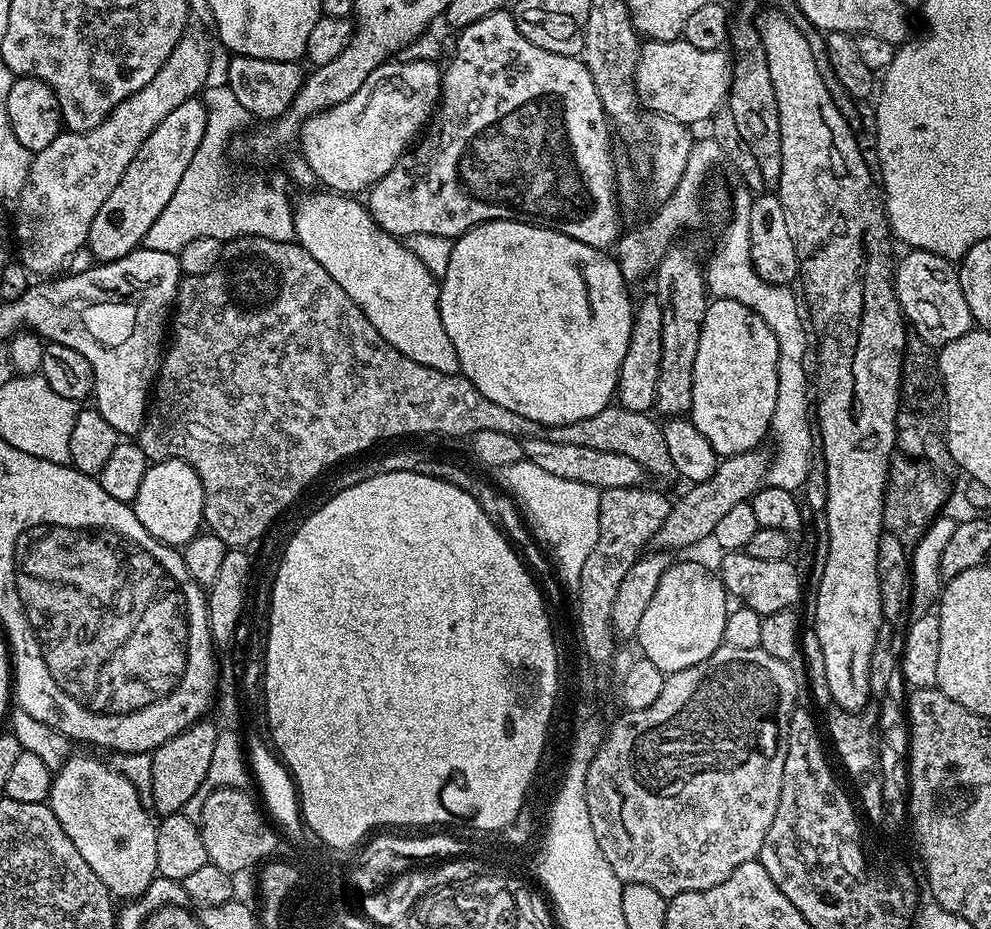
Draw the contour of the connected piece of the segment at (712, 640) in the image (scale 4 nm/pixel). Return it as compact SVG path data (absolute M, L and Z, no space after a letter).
M692 560L681 564L672 562L662 574L654 598L650 598L646 614L642 614L642 622L638 622L634 640L644 651L641 652L643 659L654 662L658 670L665 674L686 670L698 666L698 662L706 662L706 658L724 643L729 611L730 597L713 569L711 572L706 565L695 564Z

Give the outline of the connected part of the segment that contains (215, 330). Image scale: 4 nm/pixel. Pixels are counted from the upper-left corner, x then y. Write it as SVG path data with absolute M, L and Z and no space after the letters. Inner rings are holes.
M239 236L231 241L232 260L225 259L212 271L201 276L184 276L176 295L174 315L170 320L170 343L162 356L159 373L154 381L154 399L149 403L144 424L140 427L138 443L150 462L171 460L173 458L189 464L198 474L204 491L204 524L207 531L213 532L229 549L247 549L256 539L269 531L268 527L279 518L300 495L304 496L310 477L319 472L324 464L344 456L344 453L355 452L376 436L388 436L389 433L407 431L440 431L445 438L464 436L470 438L475 432L497 432L510 434L517 438L541 436L550 442L570 442L570 446L590 446L594 450L610 450L610 454L626 454L626 458L634 458L634 462L651 466L651 464L670 465L670 453L666 447L663 427L655 424L647 412L635 412L619 406L609 406L598 410L594 418L586 418L573 424L549 424L547 426L534 422L530 418L522 418L522 414L514 414L514 410L506 410L498 402L486 398L482 390L478 390L464 375L451 372L442 374L430 366L422 366L422 362L414 362L414 358L406 358L374 326L370 326L370 318L358 310L354 298L314 262L314 258L299 244L293 242L274 242L261 236Z

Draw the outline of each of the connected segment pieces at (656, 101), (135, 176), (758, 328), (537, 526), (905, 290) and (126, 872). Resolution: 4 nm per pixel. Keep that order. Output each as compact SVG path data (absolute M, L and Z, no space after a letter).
M683 38L678 40L645 39L640 46L638 66L636 67L636 93L640 95L643 107L658 115L665 121L673 120L679 124L695 126L705 120L711 121L718 109L728 99L728 87L732 85L732 60L727 51L700 50L698 46L690 46Z
M193 98L170 110L170 114L154 126L154 134L142 142L138 154L134 154L134 162L126 166L126 174L122 174L118 186L110 190L110 198L102 202L98 214L94 214L94 222L90 222L86 248L97 261L117 260L143 245L146 230L150 230L154 218L166 210L174 190L178 190L178 182L182 182L182 174L186 174L186 166L190 166L190 158L198 154L198 146L206 134L207 117L203 99Z
M713 299L708 305L706 318L702 322L702 338L698 338L698 358L694 358L694 398L692 399L692 410L690 413L694 426L698 426L698 430L702 430L702 434L705 436L706 442L710 442L710 446L714 446L717 457L723 458L725 456L733 456L734 454L746 454L747 452L757 451L763 445L760 443L766 440L766 437L769 435L777 398L778 338L774 338L770 326L766 326L766 322L762 322L762 318L757 312L750 310L750 306L742 306L742 302L737 300Z
M529 460L510 462L498 470L499 487L515 503L516 508L527 520L532 539L544 541L552 551L551 571L568 590L575 590L582 578L582 565L594 542L598 542L598 510L600 509L601 489L586 486L586 482L570 482L570 478L558 478L555 474L534 466Z
M919 250L905 251L905 256L899 257L895 265L894 283L896 297L900 303L900 310L904 319L910 325L917 337L929 346L943 346L954 342L954 338L962 338L967 332L973 331L974 321L970 314L970 306L966 306L966 294L962 294L962 282L957 265L951 260L942 258L933 252Z
M76 754L69 755L68 759L64 761L64 765L62 765L62 767L60 768L55 769L54 775L52 777L52 789L48 791L47 803L54 810L54 814L58 818L58 822L62 822L62 830L66 830L66 838L70 838L70 842L74 842L74 846L76 847L76 849L78 849L78 854L82 854L82 858L86 858L86 866L90 866L90 870L94 870L94 874L98 874L98 878L102 878L102 882L108 888L109 892L112 893L113 897L120 898L120 896L124 896L123 898L135 898L141 896L141 894L143 894L145 890L149 888L153 880L156 879L158 875L156 871L156 863L158 862L158 842L156 841L156 824L154 823L154 820L151 820L151 818L148 817L149 809L146 807L146 804L145 804L146 809L144 809L144 804L142 801L140 801L139 790L136 789L135 786L132 785L131 782L128 781L127 778L124 777L122 773L115 772L115 770L112 769L110 765L103 764L103 762L100 761L99 758L96 756L76 756Z

